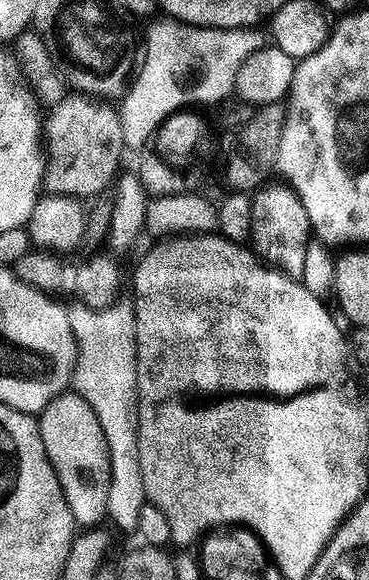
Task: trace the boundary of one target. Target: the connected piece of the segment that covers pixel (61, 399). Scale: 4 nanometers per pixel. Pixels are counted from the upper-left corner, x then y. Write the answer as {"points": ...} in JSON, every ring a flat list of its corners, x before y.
{"points":[[63,393,57,395,50,404,40,412,38,419,40,437,44,441,44,449,56,477,60,481,60,489,68,501,68,509,72,509,75,524,82,529,90,529,101,519,107,518,108,489,110,488,110,448,106,445,102,422,98,414,77,393]]}

